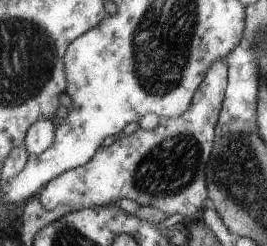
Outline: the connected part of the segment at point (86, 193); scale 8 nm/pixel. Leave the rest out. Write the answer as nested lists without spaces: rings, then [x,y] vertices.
[[[217,59],[199,89],[193,97],[191,108],[179,118],[161,118],[156,129],[147,131],[138,129],[133,134],[121,139],[111,140],[102,146],[97,154],[86,165],[59,175],[38,196],[45,210],[52,210],[59,205],[71,205],[75,210],[114,206],[119,199],[127,198],[137,202],[140,206],[157,208],[167,217],[180,214],[185,223],[197,219],[202,214],[205,202],[209,198],[206,169],[209,159],[212,159],[213,147],[217,136],[217,125],[220,122],[222,104],[228,91],[228,61]]]

